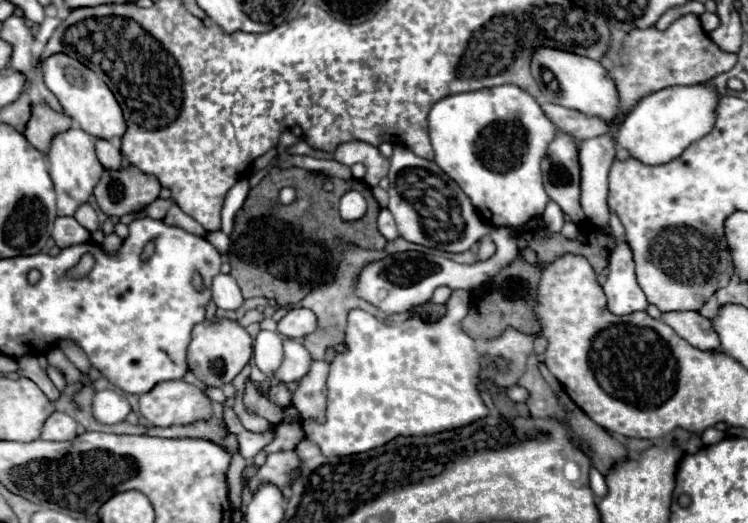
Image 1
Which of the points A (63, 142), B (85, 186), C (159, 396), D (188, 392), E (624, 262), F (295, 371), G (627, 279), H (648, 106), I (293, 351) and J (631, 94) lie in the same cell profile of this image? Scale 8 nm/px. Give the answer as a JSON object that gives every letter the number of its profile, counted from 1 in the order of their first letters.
{"A":1,"B":1,"C":2,"D":2,"E":3,"F":4,"G":3,"H":5,"I":4,"J":6}

